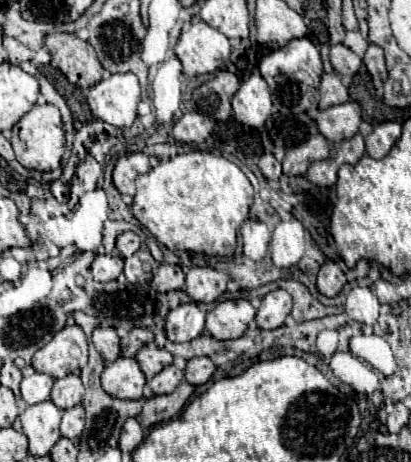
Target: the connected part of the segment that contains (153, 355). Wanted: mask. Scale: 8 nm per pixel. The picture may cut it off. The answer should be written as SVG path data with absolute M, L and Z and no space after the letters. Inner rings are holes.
M156 343L154 345L144 345L138 355L136 361L140 363L146 379L152 379L154 375L158 375L166 365L172 363L172 353L168 353L166 349L160 349Z

